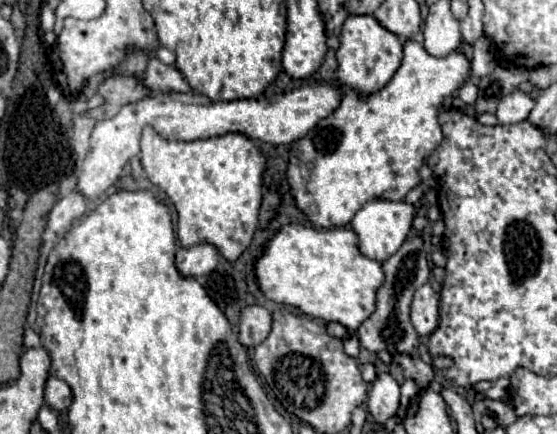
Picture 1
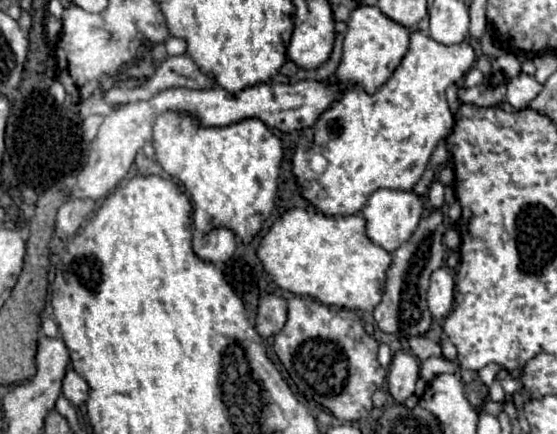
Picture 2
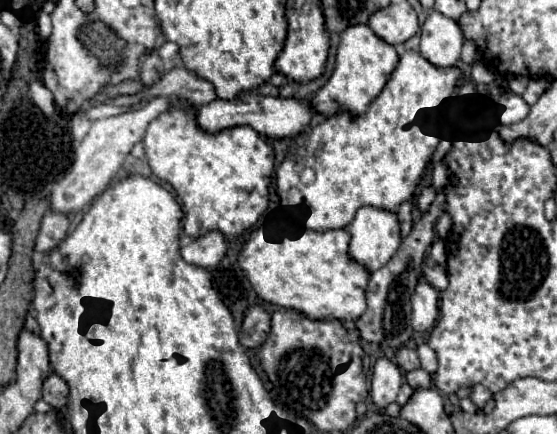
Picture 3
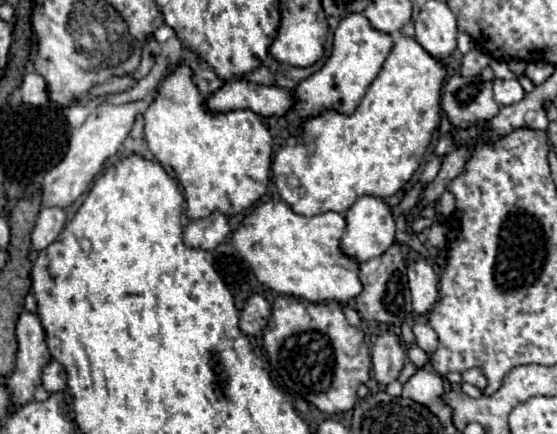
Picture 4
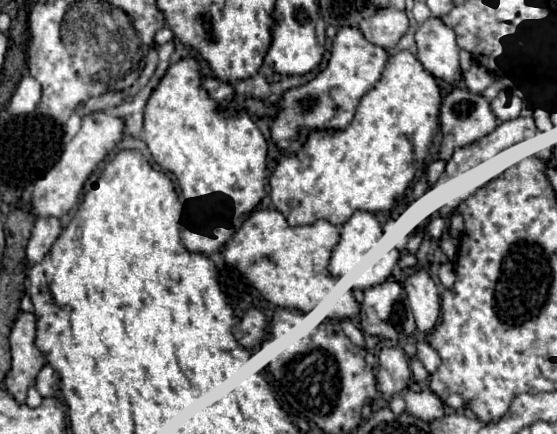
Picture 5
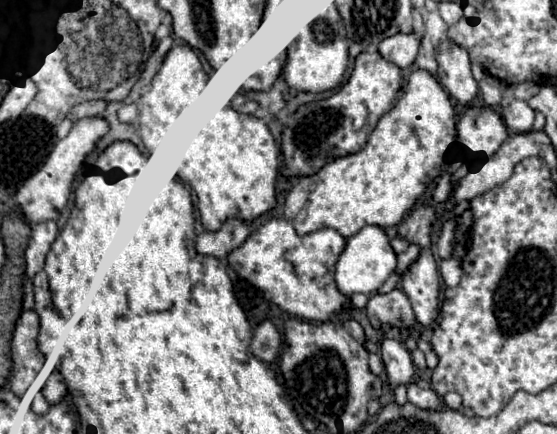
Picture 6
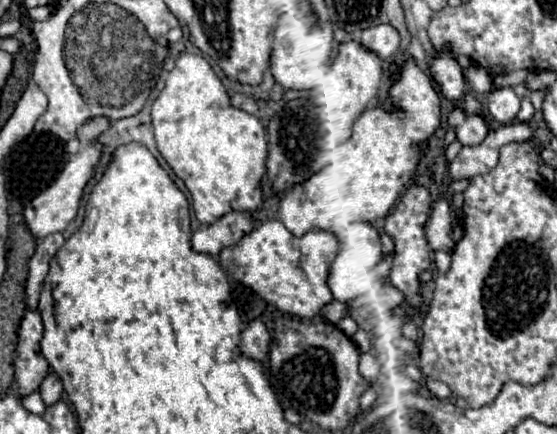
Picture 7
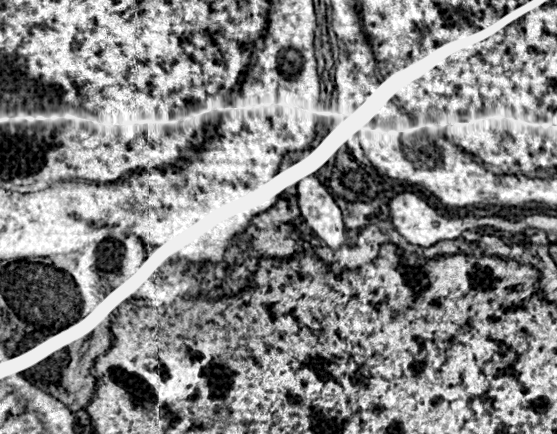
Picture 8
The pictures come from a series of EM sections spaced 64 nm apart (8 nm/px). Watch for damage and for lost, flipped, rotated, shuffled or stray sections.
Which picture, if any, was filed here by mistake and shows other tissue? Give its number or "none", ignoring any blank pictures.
8

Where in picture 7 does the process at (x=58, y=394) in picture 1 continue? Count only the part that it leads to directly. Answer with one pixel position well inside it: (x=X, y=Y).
(x=52, y=389)

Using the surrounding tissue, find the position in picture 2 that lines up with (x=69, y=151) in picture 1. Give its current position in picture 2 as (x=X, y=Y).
(x=80, y=146)

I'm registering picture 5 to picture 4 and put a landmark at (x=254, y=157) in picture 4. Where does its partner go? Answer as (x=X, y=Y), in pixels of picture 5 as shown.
(x=251, y=166)

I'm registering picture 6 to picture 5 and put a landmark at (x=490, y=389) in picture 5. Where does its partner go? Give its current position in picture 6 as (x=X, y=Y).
(x=490, y=386)

